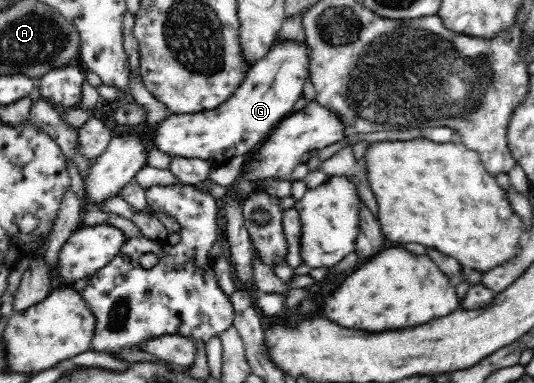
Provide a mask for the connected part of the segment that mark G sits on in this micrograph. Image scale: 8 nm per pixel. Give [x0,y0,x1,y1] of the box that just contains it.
[141,40,308,164]

